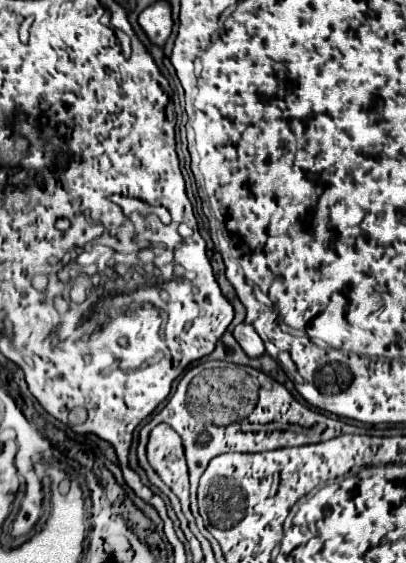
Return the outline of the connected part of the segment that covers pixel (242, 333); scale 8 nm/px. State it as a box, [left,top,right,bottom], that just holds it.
[233,323,265,357]

